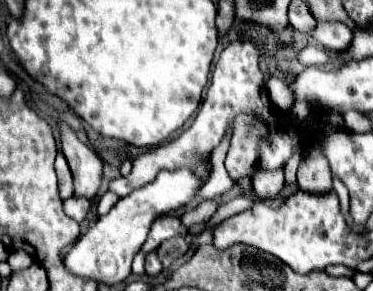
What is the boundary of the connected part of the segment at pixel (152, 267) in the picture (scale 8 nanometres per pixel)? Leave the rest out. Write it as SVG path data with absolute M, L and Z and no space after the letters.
M149 253L145 257L145 273L147 275L159 275L161 271L161 261L157 259L157 253Z

